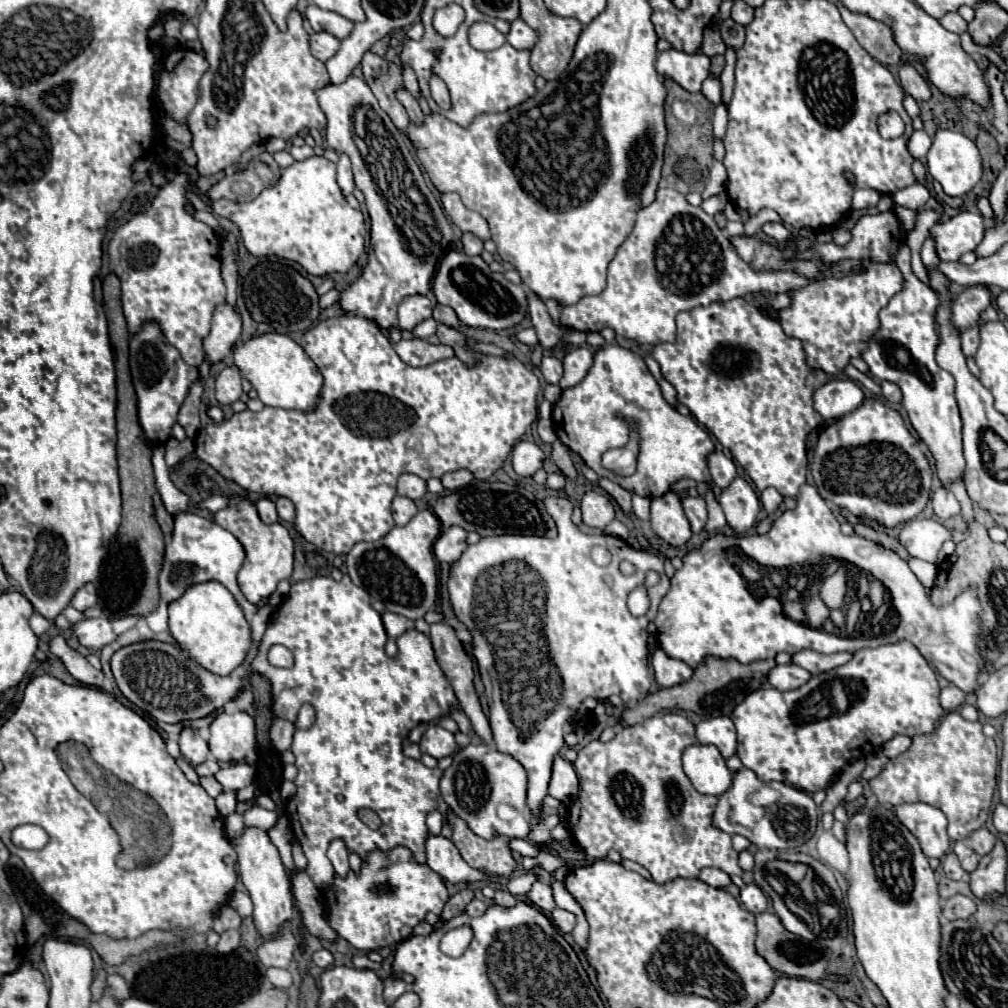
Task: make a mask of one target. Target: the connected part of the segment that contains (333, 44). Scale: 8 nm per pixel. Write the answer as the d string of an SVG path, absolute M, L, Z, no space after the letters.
M325 31L311 35L311 53L313 53L313 57L317 57L319 61L331 59L337 51L339 51L339 41L337 41L333 35L329 35L329 33L325 33Z

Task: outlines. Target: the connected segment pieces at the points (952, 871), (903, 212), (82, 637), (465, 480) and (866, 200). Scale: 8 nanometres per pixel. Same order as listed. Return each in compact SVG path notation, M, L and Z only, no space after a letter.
M949 853L949 855L945 855L943 859L941 859L941 865L943 865L943 871L945 871L945 875L949 877L949 879L955 879L955 881L959 881L961 877L963 877L963 869L961 869L961 863L957 861L957 855L955 853Z
M897 207L897 217L899 217L899 223L901 223L901 229L905 233L911 233L913 227L915 227L915 211L913 209L905 209L905 207Z
M107 617L83 619L79 623L73 623L71 631L79 639L79 643L87 649L101 649L101 647L113 643L117 637L111 631L111 621Z
M461 469L461 471L453 471L453 473L445 473L441 477L445 489L449 491L455 491L455 489L461 489L461 487L467 487L471 481L473 481L473 473L467 471L467 469Z
M853 189L853 209L865 209L865 207L875 207L879 201L879 193L873 193L873 189Z

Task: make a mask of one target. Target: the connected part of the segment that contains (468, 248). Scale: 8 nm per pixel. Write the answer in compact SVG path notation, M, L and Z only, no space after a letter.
M463 233L461 243L463 243L463 251L465 251L469 257L481 255L481 251L483 251L483 241L477 239L477 237L471 235L471 233Z

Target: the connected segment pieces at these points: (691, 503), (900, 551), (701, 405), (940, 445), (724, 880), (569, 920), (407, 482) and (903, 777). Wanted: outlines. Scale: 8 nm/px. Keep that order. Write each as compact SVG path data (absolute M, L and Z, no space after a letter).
M685 497L683 501L683 511L691 523L691 531L699 533L705 529L707 523L707 505L703 497Z
M863 523L855 525L855 533L857 533L857 535L861 535L861 537L865 537L865 539L869 539L869 541L875 541L875 543L879 543L879 545L883 545L883 547L891 549L891 551L895 551L901 559L909 561L909 553L905 553L903 545L901 545L897 539L889 537L887 533L877 531L877 529L873 529L873 527L869 527L869 525L863 525Z
M737 297L679 313L677 341L655 345L651 355L659 363L663 377L673 383L679 403L687 405L693 417L731 451L733 459L757 485L757 491L775 487L783 497L799 495L807 471L805 439L823 421L813 409L813 393L831 379L827 373L807 365L801 341L787 337L775 319L765 317L755 305Z
M903 243L895 255L895 265L905 277L905 289L889 301L879 313L879 329L869 337L869 345L861 359L869 365L871 377L891 381L899 385L903 399L901 405L909 415L909 421L917 435L927 443L937 461L937 475L943 485L953 483L965 471L965 459L961 449L961 417L955 401L955 381L935 361L935 349L941 343L941 333L935 321L935 313L941 305L937 293L921 283L911 271L911 251Z
M713 867L701 869L699 879L705 881L707 885L711 885L711 887L727 887L727 885L731 883L731 879L729 879L729 875L727 875L725 871L721 871L721 869L713 869Z
M553 909L551 921L563 935L571 935L571 931L575 927L575 915L571 915L569 911L563 911L563 909Z
M403 473L399 477L399 483L397 483L397 493L403 497L409 497L413 501L423 499L427 493L427 481L413 475L413 473Z
M957 711L941 717L933 733L911 737L911 747L895 759L889 759L883 771L869 781L879 803L927 803L941 809L949 821L949 839L965 839L983 827L991 813L991 799L997 787L997 745L985 737L981 723L965 721Z

